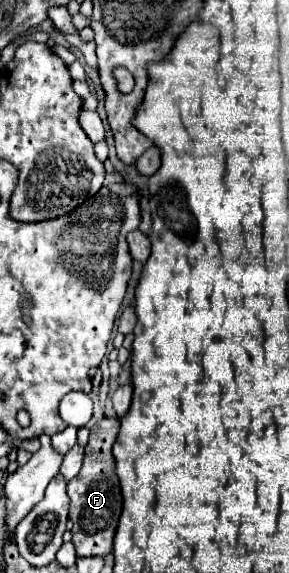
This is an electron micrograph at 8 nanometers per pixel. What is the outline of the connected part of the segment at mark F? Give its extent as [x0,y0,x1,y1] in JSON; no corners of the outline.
[68,418,122,556]

